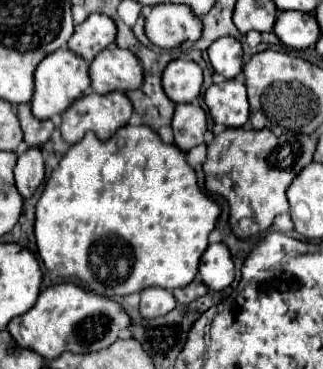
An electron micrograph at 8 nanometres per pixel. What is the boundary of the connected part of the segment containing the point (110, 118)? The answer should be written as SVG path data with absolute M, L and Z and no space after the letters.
M119 91L107 95L89 93L63 113L61 135L71 145L81 141L87 131L93 131L99 139L109 139L119 127L129 123L131 113L131 101Z

